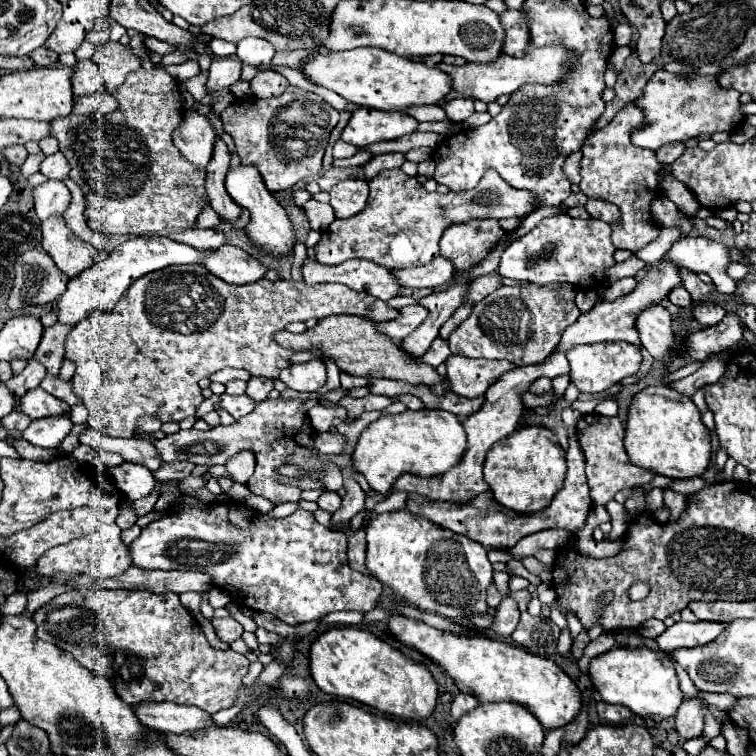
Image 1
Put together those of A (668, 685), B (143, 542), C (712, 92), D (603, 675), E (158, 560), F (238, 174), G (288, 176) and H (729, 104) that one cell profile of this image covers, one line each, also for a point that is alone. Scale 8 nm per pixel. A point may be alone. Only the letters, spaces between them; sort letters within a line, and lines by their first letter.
A D
B E
C H
F
G

